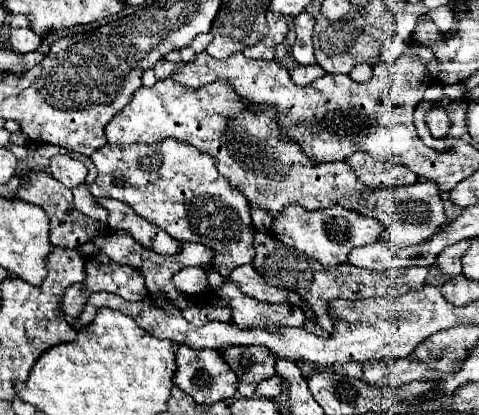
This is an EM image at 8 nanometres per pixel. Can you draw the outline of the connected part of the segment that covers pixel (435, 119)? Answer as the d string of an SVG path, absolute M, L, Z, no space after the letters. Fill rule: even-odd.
M432 109L426 117L426 125L434 137L444 137L444 135L448 135L450 121L442 109Z

